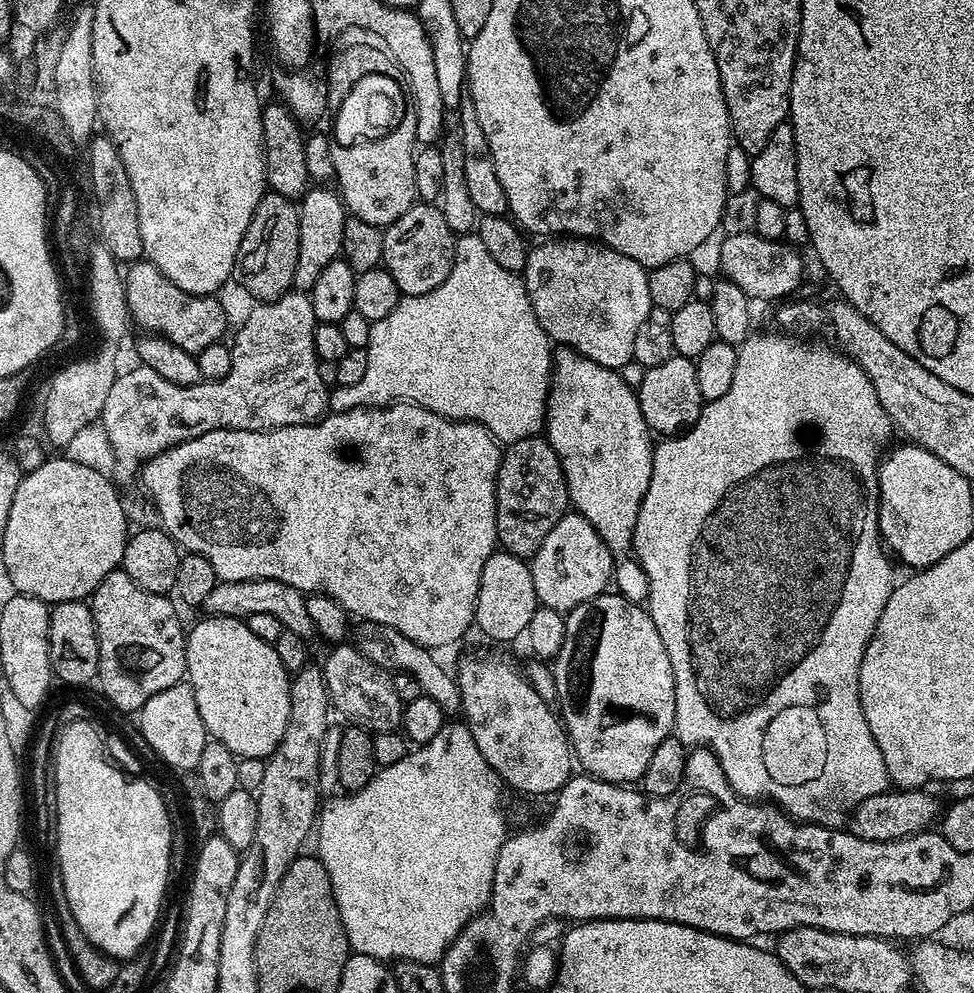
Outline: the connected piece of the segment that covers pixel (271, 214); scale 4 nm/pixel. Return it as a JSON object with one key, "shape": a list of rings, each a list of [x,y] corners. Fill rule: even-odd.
{"shape":[[[268,190],[246,226],[246,234],[238,246],[235,275],[256,302],[277,300],[292,288],[294,266],[298,266],[298,230],[300,210],[282,194]]]}

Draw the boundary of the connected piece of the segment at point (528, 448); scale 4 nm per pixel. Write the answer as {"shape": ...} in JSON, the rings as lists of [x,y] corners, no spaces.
{"shape":[[[543,435],[527,436],[503,449],[496,479],[496,539],[503,551],[521,558],[535,556],[546,534],[554,530],[554,526],[564,517],[569,508],[567,482],[563,476],[563,468],[558,456]]]}

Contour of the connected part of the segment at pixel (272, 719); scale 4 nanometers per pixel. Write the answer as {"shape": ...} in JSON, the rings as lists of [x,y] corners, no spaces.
{"shape":[[[211,614],[203,618],[205,620],[187,629],[184,653],[188,663],[186,680],[194,690],[204,729],[211,739],[222,742],[222,746],[226,746],[236,757],[263,761],[282,742],[282,734],[290,718],[290,673],[282,666],[282,658],[278,658],[275,647],[262,642],[258,634],[248,629],[244,620]]]}

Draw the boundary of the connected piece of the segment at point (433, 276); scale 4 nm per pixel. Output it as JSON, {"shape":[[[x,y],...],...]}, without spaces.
{"shape":[[[432,202],[413,204],[402,218],[383,229],[383,267],[394,278],[398,290],[404,296],[421,296],[446,282],[454,266],[456,236],[446,224],[439,207]]]}

